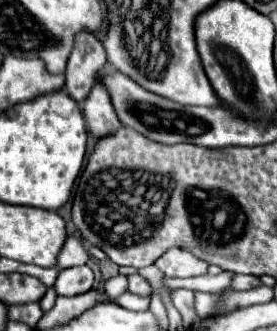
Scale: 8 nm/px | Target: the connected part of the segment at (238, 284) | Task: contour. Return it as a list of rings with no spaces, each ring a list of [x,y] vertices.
[[[235,275],[231,289],[247,291],[247,289],[253,289],[253,287],[259,287],[259,285],[261,285],[261,281],[259,281],[259,277],[255,277],[255,275]]]

